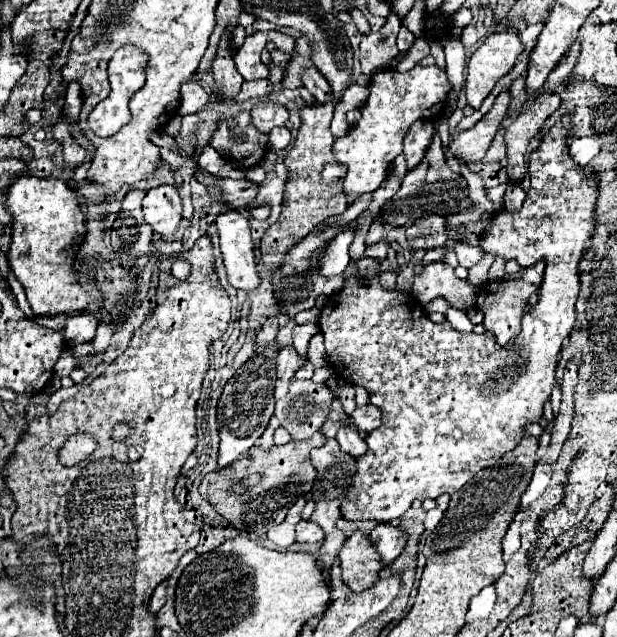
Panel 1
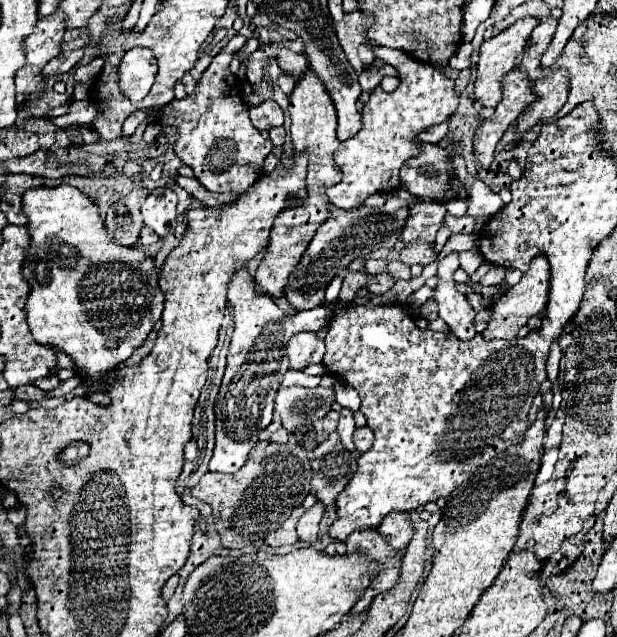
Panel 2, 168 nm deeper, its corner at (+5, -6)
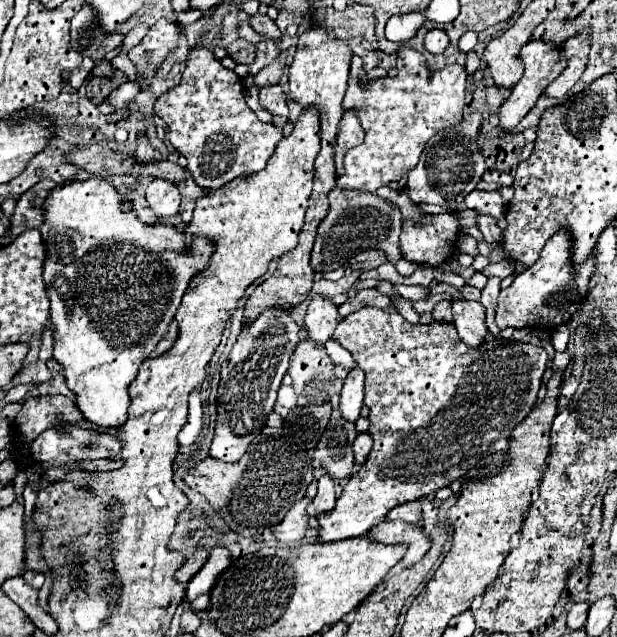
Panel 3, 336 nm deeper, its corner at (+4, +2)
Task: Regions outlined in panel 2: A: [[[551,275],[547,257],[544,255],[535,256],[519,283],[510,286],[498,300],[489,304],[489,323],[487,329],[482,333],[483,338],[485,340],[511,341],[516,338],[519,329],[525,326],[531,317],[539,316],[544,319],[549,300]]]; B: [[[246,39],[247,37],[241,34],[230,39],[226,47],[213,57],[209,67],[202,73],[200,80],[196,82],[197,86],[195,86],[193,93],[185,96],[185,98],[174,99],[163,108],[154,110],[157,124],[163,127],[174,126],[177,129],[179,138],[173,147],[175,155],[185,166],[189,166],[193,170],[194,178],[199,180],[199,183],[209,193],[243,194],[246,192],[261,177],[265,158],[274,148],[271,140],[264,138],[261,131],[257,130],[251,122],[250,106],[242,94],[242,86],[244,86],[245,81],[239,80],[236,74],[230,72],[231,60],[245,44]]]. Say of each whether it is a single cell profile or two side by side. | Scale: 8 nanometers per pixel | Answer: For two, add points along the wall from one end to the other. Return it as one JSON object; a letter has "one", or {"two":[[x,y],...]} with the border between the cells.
{"A":"one","B":"one"}

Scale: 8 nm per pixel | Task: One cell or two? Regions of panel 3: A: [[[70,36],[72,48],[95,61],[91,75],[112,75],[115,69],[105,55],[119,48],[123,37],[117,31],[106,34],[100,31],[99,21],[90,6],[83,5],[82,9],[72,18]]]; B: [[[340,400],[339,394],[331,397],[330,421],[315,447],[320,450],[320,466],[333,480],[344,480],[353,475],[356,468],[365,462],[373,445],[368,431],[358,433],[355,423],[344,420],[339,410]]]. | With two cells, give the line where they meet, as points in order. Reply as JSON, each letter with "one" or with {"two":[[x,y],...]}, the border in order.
{"A":"one","B":{"two":[[358,433],[352,443],[354,460],[357,466]]}}

